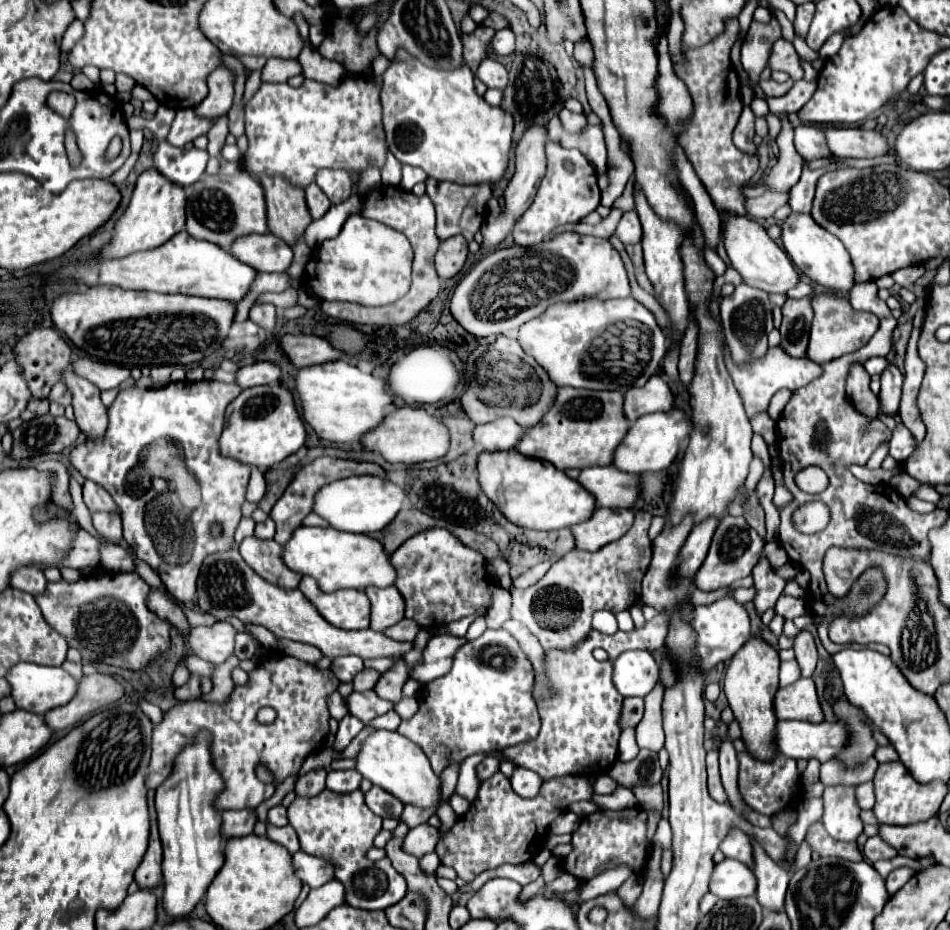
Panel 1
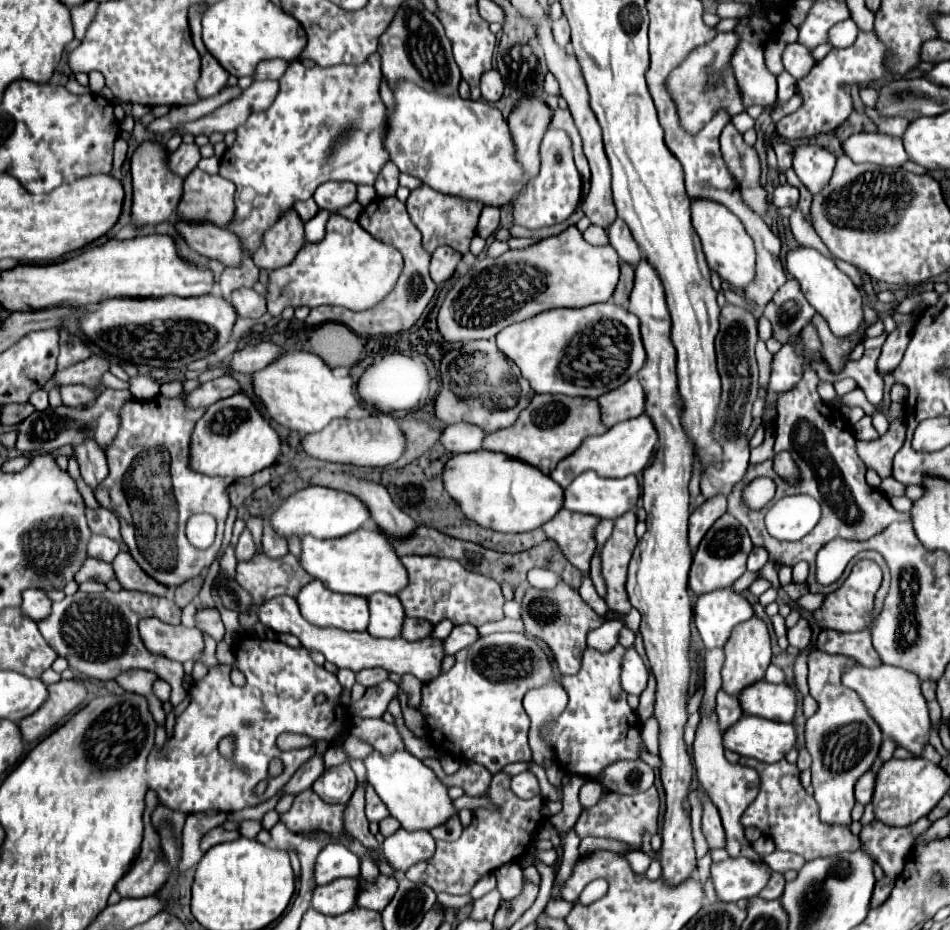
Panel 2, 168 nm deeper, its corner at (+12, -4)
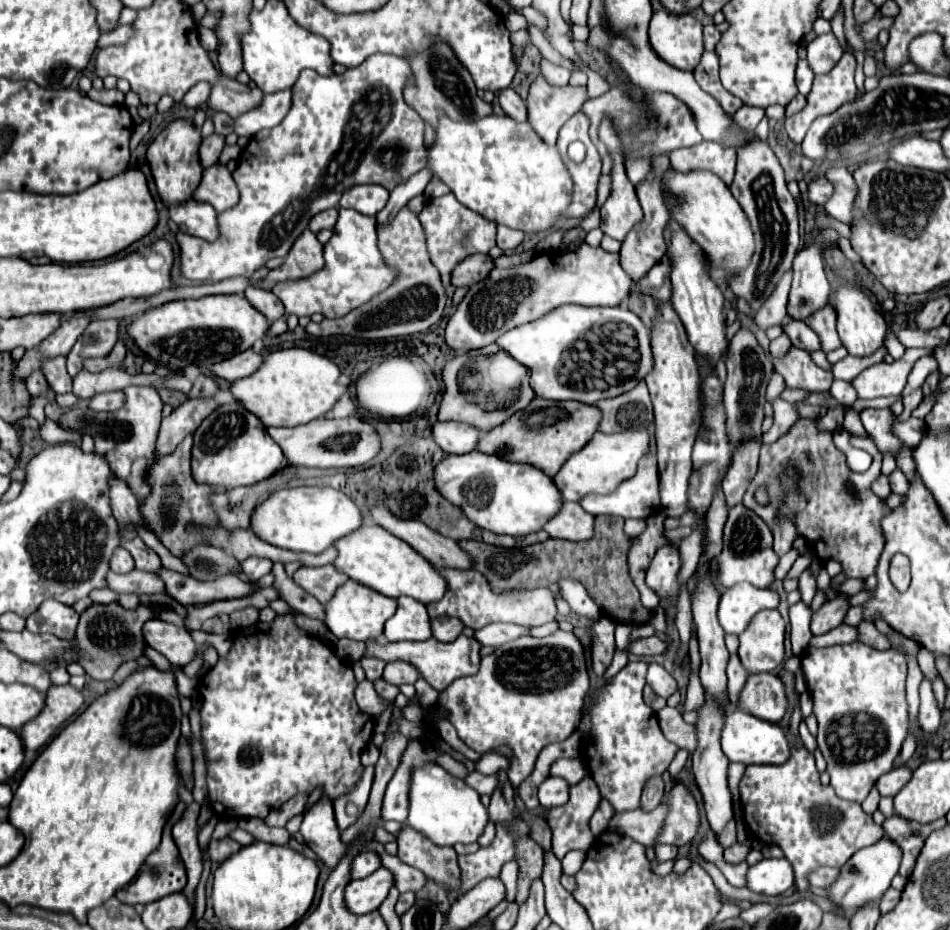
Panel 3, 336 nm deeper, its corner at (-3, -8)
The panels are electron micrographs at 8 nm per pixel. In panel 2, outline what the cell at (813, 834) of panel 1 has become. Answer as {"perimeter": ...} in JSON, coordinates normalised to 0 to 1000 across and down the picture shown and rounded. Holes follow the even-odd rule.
{"perimeter":[[[780,814],[779,822],[787,822],[797,826],[801,834],[801,852],[784,871],[780,884],[784,888],[797,888],[801,895],[812,899],[818,908],[818,914],[828,914],[845,920],[847,925],[856,925],[862,920],[879,920],[885,916],[904,914],[904,901],[894,895],[894,890],[873,890],[871,886],[862,884],[860,877],[860,862],[856,856],[849,856],[847,847],[841,841],[841,828],[837,822],[828,817],[820,817],[816,822],[805,822],[795,815]]]}

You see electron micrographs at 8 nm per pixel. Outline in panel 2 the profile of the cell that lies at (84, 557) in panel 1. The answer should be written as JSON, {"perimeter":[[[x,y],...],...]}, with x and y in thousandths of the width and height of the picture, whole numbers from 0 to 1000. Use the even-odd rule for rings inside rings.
{"perimeter":[[[92,598],[89,600],[89,604],[87,604],[87,609],[83,611],[83,615],[79,617],[79,624],[85,628],[85,626],[92,626],[92,624],[102,624],[102,626],[113,626],[113,624],[117,624],[117,622],[121,622],[119,619],[119,611],[117,611],[117,606],[113,606],[113,604],[108,604],[108,602],[98,602],[96,598]]]}

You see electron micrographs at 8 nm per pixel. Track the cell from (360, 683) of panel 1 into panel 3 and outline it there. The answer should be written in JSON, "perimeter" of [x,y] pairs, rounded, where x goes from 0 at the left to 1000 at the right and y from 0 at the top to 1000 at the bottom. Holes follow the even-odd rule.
{"perimeter":[[[415,710],[415,712],[408,712],[406,718],[404,718],[404,731],[408,731],[411,735],[415,738],[421,738],[421,735],[436,735],[438,731],[442,729],[440,720],[425,712],[425,710]]]}

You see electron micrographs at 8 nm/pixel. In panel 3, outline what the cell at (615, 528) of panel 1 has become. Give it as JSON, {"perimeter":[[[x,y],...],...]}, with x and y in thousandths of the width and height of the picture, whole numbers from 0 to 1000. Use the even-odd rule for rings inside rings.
{"perimeter":[[[594,540],[589,551],[573,563],[573,570],[581,578],[619,581],[625,574],[625,555],[606,540]]]}

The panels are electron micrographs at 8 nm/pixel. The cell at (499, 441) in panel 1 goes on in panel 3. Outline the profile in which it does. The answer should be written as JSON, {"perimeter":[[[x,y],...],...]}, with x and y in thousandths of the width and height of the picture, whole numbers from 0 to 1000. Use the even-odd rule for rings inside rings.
{"perimeter":[[[461,452],[455,456],[455,471],[472,488],[491,488],[501,482],[501,473],[505,471],[505,465],[501,465],[501,460],[488,454]]]}

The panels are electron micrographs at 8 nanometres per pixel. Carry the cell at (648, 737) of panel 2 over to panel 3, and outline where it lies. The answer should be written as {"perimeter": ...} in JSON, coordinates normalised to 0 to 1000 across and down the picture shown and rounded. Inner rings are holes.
{"perimeter":[[[731,720],[726,725],[726,735],[724,735],[724,746],[722,746],[722,755],[720,755],[720,766],[733,763],[733,757],[739,757],[739,755],[741,755],[741,740],[737,735],[735,720]]]}

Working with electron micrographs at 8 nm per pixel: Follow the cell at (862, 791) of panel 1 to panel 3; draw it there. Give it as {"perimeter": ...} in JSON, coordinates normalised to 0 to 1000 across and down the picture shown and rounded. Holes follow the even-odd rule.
{"perimeter":[[[947,824],[947,826],[941,826],[941,828],[933,830],[931,834],[926,834],[922,841],[922,847],[928,856],[943,856],[958,837],[960,837],[960,828],[956,824]]]}

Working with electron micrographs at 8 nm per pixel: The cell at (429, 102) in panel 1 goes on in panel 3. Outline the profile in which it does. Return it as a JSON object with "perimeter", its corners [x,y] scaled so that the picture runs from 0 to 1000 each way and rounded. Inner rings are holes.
{"perimeter":[[[463,120],[463,135],[459,140],[459,157],[451,166],[451,178],[455,185],[474,200],[482,217],[501,230],[518,237],[522,241],[531,241],[549,249],[573,249],[585,241],[594,232],[594,226],[600,222],[602,209],[602,189],[598,187],[589,163],[585,157],[575,155],[562,142],[556,131],[543,131],[535,125],[514,125],[509,129],[499,131],[478,131],[472,129],[467,120]]]}

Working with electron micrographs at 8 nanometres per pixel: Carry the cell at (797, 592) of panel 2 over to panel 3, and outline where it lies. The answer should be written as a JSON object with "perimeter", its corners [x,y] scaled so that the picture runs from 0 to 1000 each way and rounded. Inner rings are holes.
{"perimeter":[[[893,623],[891,626],[884,629],[882,638],[891,640],[899,640],[908,634],[909,624],[908,623]]]}

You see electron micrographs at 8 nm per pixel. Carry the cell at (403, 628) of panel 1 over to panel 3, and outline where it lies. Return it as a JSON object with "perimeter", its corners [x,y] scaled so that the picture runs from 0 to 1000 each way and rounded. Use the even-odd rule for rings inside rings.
{"perimeter":[[[461,662],[455,667],[455,684],[463,690],[478,690],[486,682],[488,671],[482,665]]]}

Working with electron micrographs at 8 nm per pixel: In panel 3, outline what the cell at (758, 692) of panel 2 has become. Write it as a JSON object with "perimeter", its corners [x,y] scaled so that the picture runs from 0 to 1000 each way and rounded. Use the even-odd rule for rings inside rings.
{"perimeter":[[[808,723],[789,725],[779,744],[777,761],[806,776],[821,776],[829,761],[825,735],[819,727]]]}

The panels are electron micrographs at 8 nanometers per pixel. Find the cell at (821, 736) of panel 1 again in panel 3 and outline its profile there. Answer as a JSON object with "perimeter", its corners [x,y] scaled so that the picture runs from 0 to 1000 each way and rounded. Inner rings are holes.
{"perimeter":[[[768,763],[760,783],[760,809],[768,819],[781,822],[823,822],[829,815],[829,796],[819,778],[787,770],[787,766]]]}

